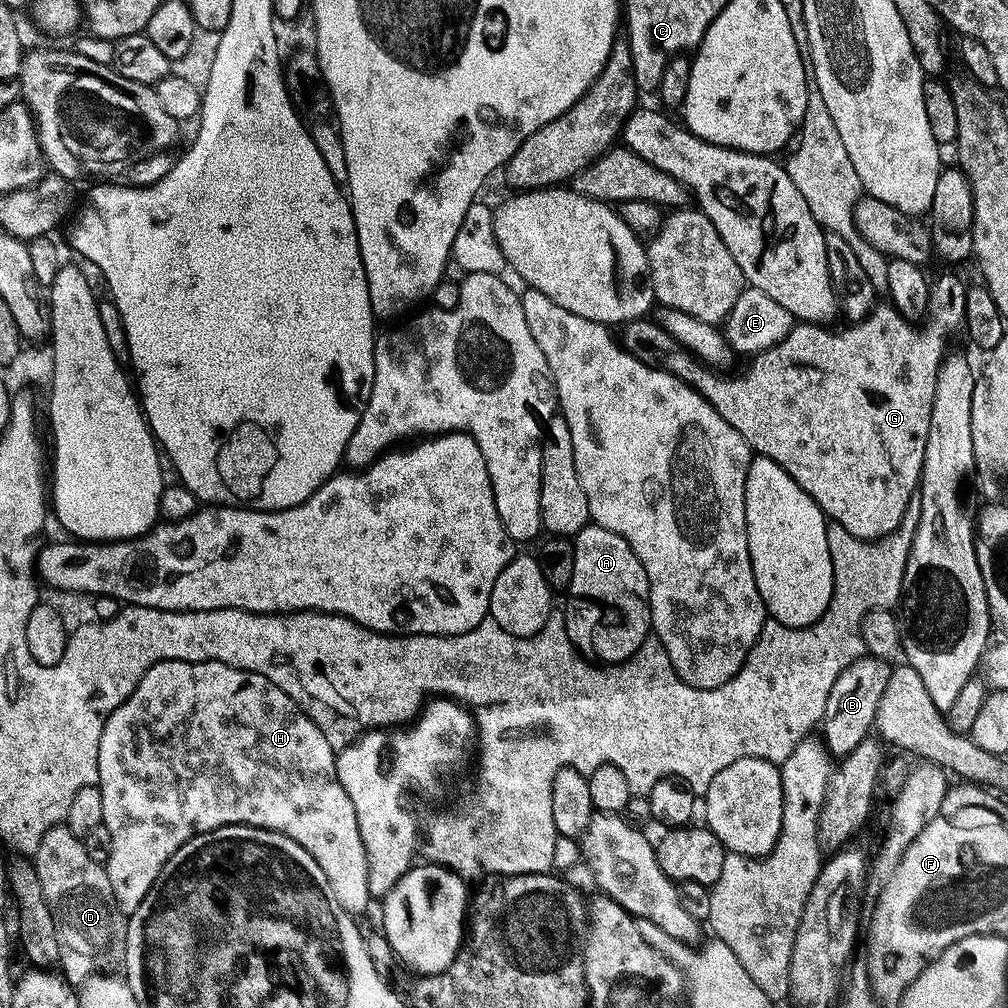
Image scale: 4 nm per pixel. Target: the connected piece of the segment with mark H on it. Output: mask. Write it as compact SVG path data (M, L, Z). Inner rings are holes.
M163 660L156 664L142 678L142 682L134 690L134 694L106 722L106 730L102 734L98 762L100 763L99 790L102 794L102 810L104 811L104 824L110 830L114 841L113 850L110 853L110 862L107 864L110 886L114 886L114 898L118 906L125 914L131 914L146 902L146 894L158 882L158 874L190 842L195 836L201 836L207 832L213 832L219 828L234 828L247 826L249 828L261 828L267 832L277 832L302 846L302 850L309 852L322 866L322 874L334 886L334 894L338 894L338 902L342 902L342 910L346 910L351 916L360 918L368 908L368 903L373 903L374 898L370 894L370 862L366 858L366 846L362 842L362 830L358 830L358 814L354 814L354 806L350 803L350 796L346 790L342 790L342 782L338 782L336 773L336 758L338 752L326 742L326 734L314 726L314 722L307 716L297 704L292 701L290 694L286 694L274 682L262 678L257 672L238 670L229 664L220 664L217 660L211 660L205 664L187 664L181 660Z

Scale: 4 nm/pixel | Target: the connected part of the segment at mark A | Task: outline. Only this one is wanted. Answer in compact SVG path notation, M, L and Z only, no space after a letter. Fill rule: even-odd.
M584 528L575 536L574 543L576 553L570 595L576 599L576 604L566 611L572 642L585 657L601 665L624 664L652 632L650 582L646 570L632 547L605 528Z

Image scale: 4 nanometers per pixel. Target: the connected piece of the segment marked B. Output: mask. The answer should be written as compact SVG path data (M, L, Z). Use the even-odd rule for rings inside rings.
M865 658L850 665L842 678L834 682L834 690L830 690L830 702L826 702L822 725L822 740L833 757L848 756L873 735L878 706L882 706L882 698L890 686L893 671L893 665L887 660Z

